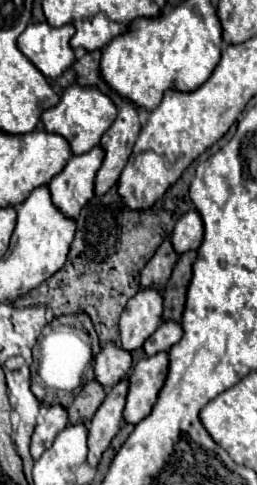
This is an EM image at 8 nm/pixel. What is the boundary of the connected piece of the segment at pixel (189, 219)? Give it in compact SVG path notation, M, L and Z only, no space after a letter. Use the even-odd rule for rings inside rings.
M192 208L176 222L174 232L172 232L172 246L178 254L182 254L186 250L196 250L202 244L202 236L204 236L202 218Z

